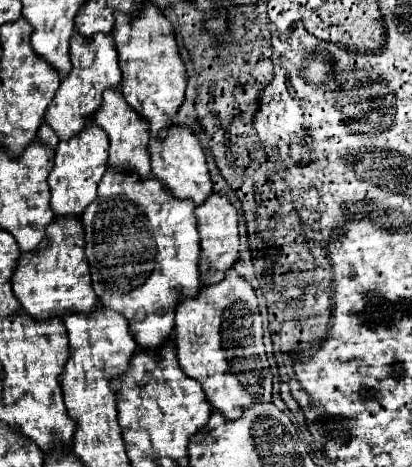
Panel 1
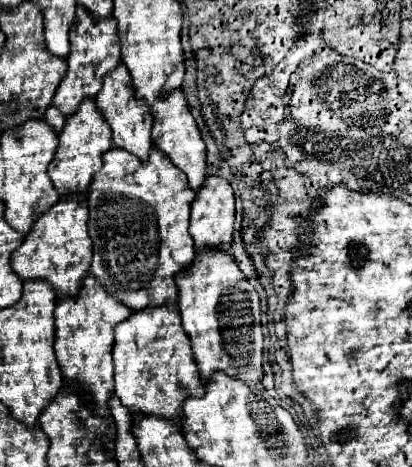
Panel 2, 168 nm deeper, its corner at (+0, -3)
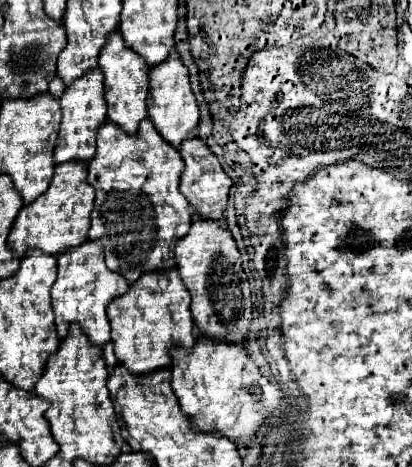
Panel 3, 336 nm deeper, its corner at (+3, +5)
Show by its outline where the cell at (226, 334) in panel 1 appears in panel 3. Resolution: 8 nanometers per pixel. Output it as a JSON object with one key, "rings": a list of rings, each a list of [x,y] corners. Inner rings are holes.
{"rings":[[[195,214],[191,218],[191,228],[187,232],[187,236],[183,236],[183,240],[179,240],[177,248],[175,248],[175,260],[177,260],[177,270],[187,286],[187,290],[191,292],[191,314],[193,320],[197,324],[197,330],[201,334],[213,336],[213,338],[223,338],[227,342],[231,342],[231,334],[239,334],[243,338],[243,334],[247,332],[247,322],[243,318],[251,316],[251,288],[249,288],[249,280],[247,274],[241,268],[241,254],[237,250],[237,244],[231,236],[231,232],[223,226],[223,224],[215,224],[215,220],[195,220]]]}

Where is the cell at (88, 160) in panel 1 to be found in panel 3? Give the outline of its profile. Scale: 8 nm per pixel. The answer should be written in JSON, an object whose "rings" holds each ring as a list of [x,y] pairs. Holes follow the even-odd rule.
{"rings":[[[95,68],[95,72],[87,72],[83,80],[75,80],[75,84],[69,84],[59,100],[61,100],[63,120],[61,120],[55,154],[53,154],[55,162],[57,164],[69,162],[69,160],[89,162],[91,156],[95,154],[97,130],[107,118],[107,106],[103,100],[103,72],[99,72],[99,68]]]}

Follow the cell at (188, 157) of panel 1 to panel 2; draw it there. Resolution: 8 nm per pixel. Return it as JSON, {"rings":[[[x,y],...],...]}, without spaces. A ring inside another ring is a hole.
{"rings":[[[182,90],[170,92],[170,96],[158,100],[152,106],[152,116],[154,116],[154,128],[152,128],[152,144],[156,150],[166,154],[174,166],[178,166],[186,178],[192,190],[200,190],[206,176],[208,176],[208,164],[206,164],[206,144],[200,136],[200,130],[196,126],[196,120],[192,118],[186,98]]]}

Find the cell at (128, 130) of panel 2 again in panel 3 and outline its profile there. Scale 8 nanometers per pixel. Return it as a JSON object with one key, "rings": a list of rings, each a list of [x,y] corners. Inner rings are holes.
{"rings":[[[119,32],[111,36],[107,48],[103,48],[99,56],[99,68],[105,74],[105,100],[107,100],[107,118],[121,126],[125,132],[135,132],[139,122],[147,116],[145,100],[149,92],[149,72],[147,64],[135,56],[129,48],[123,48],[123,40],[119,40]]]}

